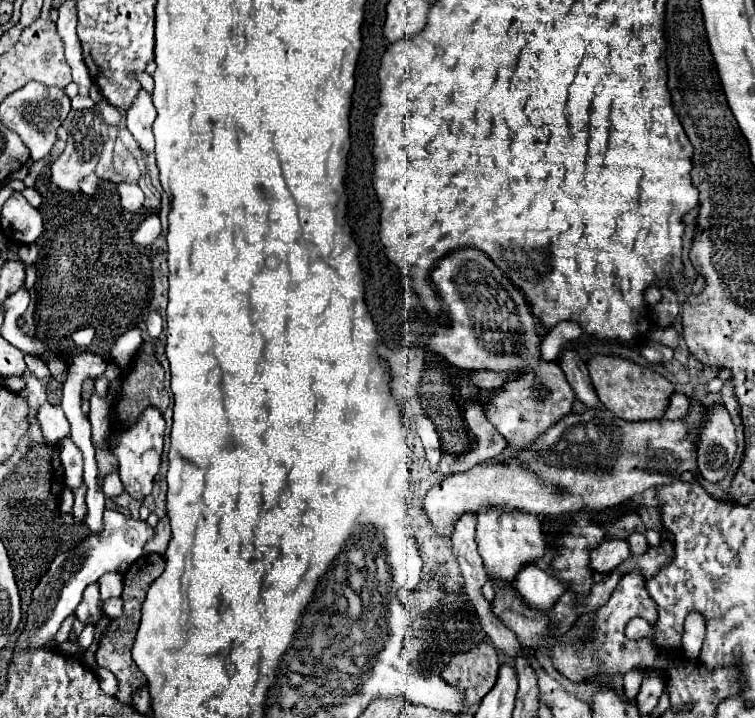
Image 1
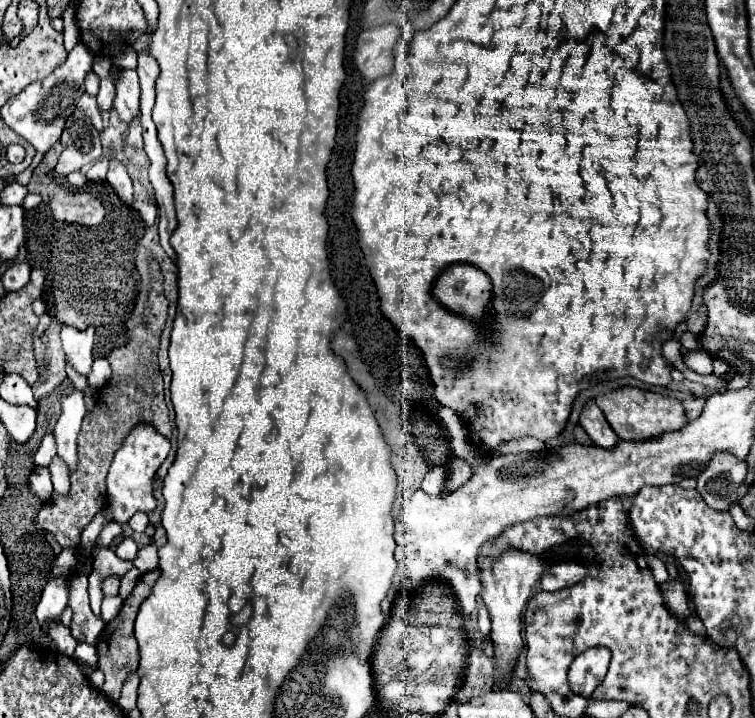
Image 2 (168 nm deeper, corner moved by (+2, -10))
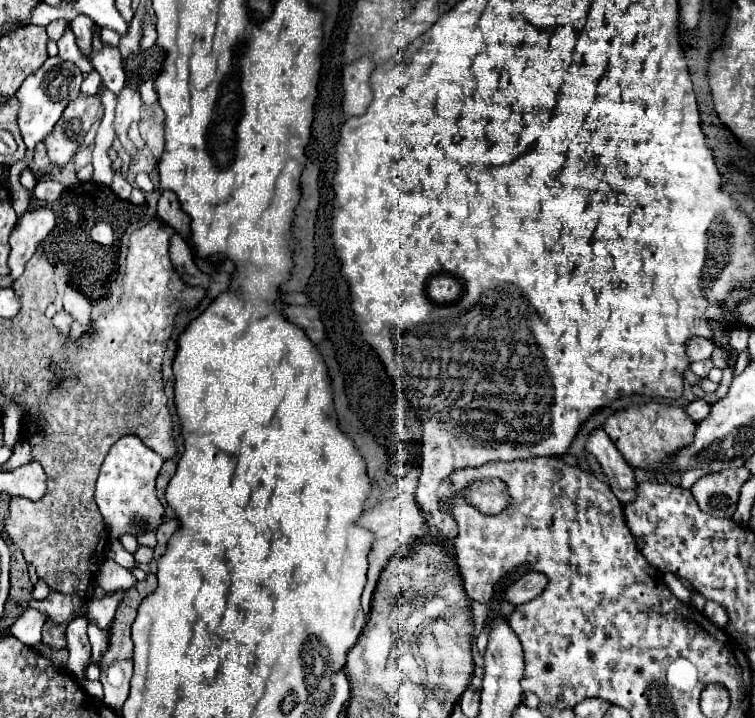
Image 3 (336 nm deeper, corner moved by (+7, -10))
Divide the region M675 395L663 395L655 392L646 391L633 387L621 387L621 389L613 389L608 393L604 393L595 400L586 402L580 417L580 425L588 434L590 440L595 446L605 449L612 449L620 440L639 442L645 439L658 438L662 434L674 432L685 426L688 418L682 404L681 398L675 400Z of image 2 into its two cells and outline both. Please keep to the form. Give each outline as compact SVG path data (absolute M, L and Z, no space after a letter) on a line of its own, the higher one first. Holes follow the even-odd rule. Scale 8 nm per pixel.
M621 387L600 395L595 401L619 440L639 442L658 438L685 426L688 418L682 400L675 400L674 397L675 395L658 394L637 387Z
M595 400L586 402L581 413L580 425L595 446L612 449L620 441Z

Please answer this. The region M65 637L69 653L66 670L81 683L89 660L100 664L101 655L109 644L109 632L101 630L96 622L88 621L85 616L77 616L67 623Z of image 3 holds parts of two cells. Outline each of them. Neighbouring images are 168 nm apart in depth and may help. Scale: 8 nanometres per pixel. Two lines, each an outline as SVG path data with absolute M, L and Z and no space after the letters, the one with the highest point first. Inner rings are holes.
M77 616L67 623L65 630L69 653L66 670L71 671L79 683L81 683L88 667L87 663L91 659L91 645L87 633L88 624L89 621L85 616Z
M89 621L87 633L91 645L91 659L94 664L100 664L101 655L109 644L109 632L101 630L94 621Z

